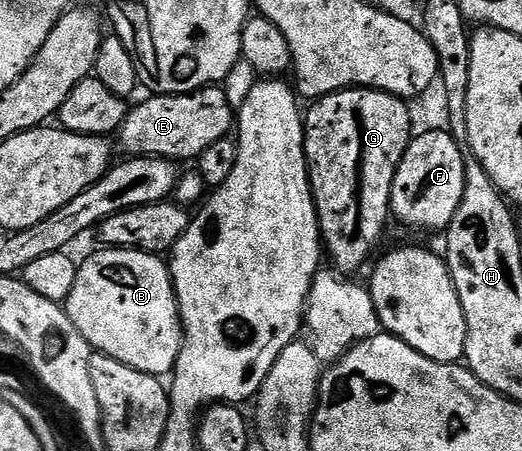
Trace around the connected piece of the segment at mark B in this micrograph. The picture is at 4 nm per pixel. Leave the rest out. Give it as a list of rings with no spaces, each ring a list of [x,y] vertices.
[[[106,247],[101,250],[78,263],[76,285],[72,285],[72,293],[68,293],[64,304],[66,316],[70,318],[72,325],[76,325],[76,329],[80,329],[80,333],[89,341],[91,348],[95,352],[112,357],[140,373],[148,373],[159,377],[169,376],[173,372],[178,360],[178,354],[182,348],[182,318],[178,316],[178,298],[174,292],[174,282],[170,276],[167,260],[163,256],[152,255],[148,251],[132,251],[129,247]]]

